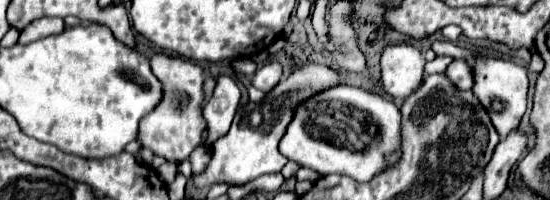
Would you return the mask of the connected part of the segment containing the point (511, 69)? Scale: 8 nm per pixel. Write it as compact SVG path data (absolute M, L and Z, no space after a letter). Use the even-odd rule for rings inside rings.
M435 40L431 48L437 56L449 56L453 60L465 60L469 64L469 68L473 72L473 82L475 82L473 94L485 106L485 110L501 138L505 138L509 132L513 132L519 126L519 122L527 110L527 92L529 92L529 80L527 80L529 70L525 66L519 66L509 60L493 58L489 54L479 54L469 48L461 48L449 40Z

